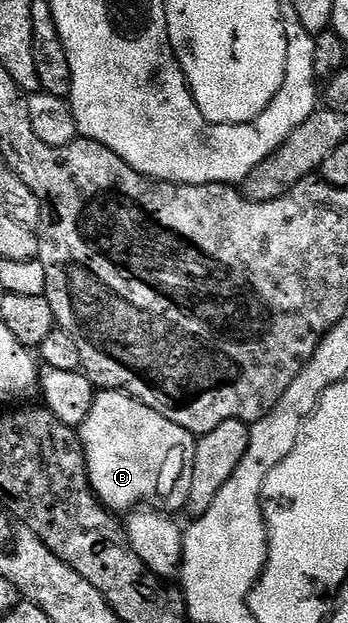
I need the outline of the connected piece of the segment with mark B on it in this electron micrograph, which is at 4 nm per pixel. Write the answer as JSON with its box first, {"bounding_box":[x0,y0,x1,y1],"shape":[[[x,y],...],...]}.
{"bounding_box":[79,389,197,513],"shape":[[[101,389],[94,394],[91,413],[87,421],[81,423],[79,434],[93,491],[110,511],[128,513],[148,505],[166,513],[177,513],[180,507],[182,510],[188,504],[197,439],[187,429],[175,425],[175,421],[163,417],[163,413],[151,409],[126,391]]]}

